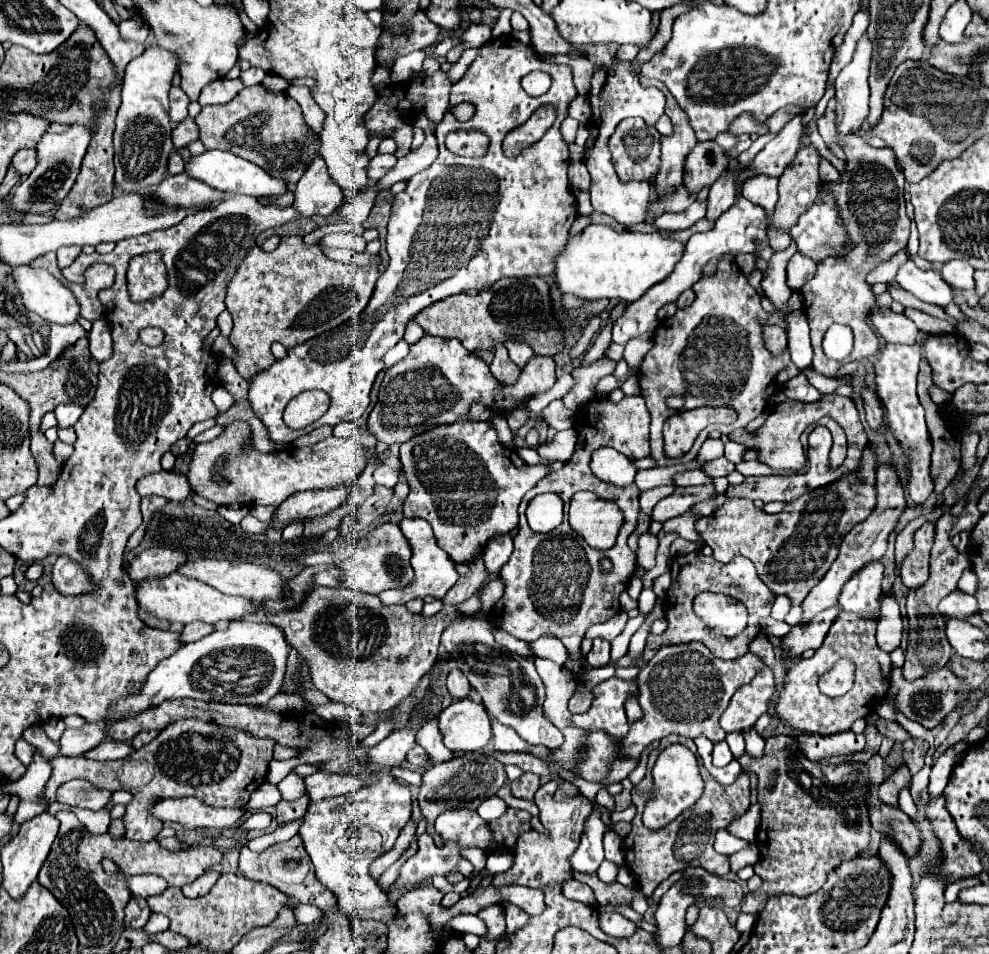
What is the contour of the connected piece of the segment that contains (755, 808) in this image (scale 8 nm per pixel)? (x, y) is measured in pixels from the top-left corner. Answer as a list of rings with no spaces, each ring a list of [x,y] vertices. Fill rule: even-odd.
[[[753,804],[749,806],[749,810],[743,814],[743,818],[739,818],[739,822],[733,822],[727,830],[739,838],[745,838],[745,840],[755,840],[755,834],[757,834],[757,828],[759,828],[759,804]]]

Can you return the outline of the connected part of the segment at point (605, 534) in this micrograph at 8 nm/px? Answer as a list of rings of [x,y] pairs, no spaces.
[[[575,492],[571,496],[569,524],[591,548],[611,548],[615,544],[619,526],[624,522],[623,513],[610,500],[603,500],[591,492]]]

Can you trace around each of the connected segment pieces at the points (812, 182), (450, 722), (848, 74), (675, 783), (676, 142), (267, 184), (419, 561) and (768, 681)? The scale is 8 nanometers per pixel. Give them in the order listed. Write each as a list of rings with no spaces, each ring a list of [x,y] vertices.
[[[809,146],[807,150],[799,150],[799,154],[791,162],[791,166],[787,166],[783,176],[779,178],[779,202],[777,202],[777,206],[771,214],[771,224],[777,230],[789,232],[791,226],[795,226],[797,218],[811,206],[811,202],[815,202],[817,190],[819,190],[819,184],[821,184],[819,160],[821,160],[821,156],[819,156],[819,150],[815,146]]]
[[[471,696],[451,702],[439,714],[439,730],[447,748],[455,750],[455,754],[481,750],[493,736],[491,720],[483,702],[477,702]]]
[[[863,36],[857,44],[857,52],[835,80],[835,98],[837,98],[837,128],[841,134],[861,130],[869,114],[869,60],[871,60],[871,42]]]
[[[681,744],[667,746],[659,754],[653,768],[653,782],[655,782],[655,796],[647,802],[647,808],[643,812],[643,824],[649,830],[665,828],[671,820],[675,820],[683,810],[687,810],[687,806],[691,806],[703,794],[703,778],[697,770],[697,758],[689,748]]]
[[[642,78],[640,83],[643,87],[655,86],[659,88],[667,98],[665,114],[671,118],[675,126],[673,136],[661,138],[661,168],[655,178],[655,192],[663,198],[669,192],[675,192],[683,184],[683,170],[685,170],[685,158],[697,144],[695,134],[691,132],[691,126],[687,122],[687,116],[683,110],[679,110],[679,104],[667,90],[665,85],[658,80]]]
[[[205,150],[199,156],[191,156],[185,162],[185,174],[191,178],[197,178],[217,190],[225,190],[229,194],[233,192],[233,194],[247,194],[247,196],[259,198],[259,196],[281,196],[287,190],[287,184],[283,180],[273,178],[257,164],[251,164],[249,160],[235,156],[233,152],[223,152],[223,150]]]
[[[403,518],[399,528],[403,530],[403,534],[409,538],[411,548],[413,548],[413,558],[410,564],[415,570],[415,582],[403,590],[383,590],[379,594],[379,598],[389,604],[389,606],[403,606],[405,602],[413,600],[413,598],[425,598],[427,594],[435,596],[435,598],[443,598],[443,594],[447,594],[447,590],[457,582],[459,574],[455,570],[455,562],[451,562],[451,558],[447,558],[447,554],[443,550],[439,550],[439,546],[435,544],[435,536],[433,530],[429,526],[427,520],[423,518]]]
[[[763,668],[757,678],[753,678],[749,684],[741,686],[733,694],[727,710],[719,718],[721,728],[727,734],[753,728],[759,716],[769,710],[773,696],[775,696],[773,672],[769,668]]]

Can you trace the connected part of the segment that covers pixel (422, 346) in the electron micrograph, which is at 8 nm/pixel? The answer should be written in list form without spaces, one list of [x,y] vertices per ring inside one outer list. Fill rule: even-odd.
[[[425,334],[419,342],[411,344],[409,354],[399,364],[385,370],[379,400],[369,414],[367,428],[379,442],[395,444],[399,440],[403,444],[439,424],[453,424],[469,412],[473,402],[487,406],[493,414],[507,416],[529,398],[551,390],[555,380],[555,362],[549,356],[533,356],[521,368],[517,382],[507,386],[491,374],[481,356],[465,350],[457,338]]]

